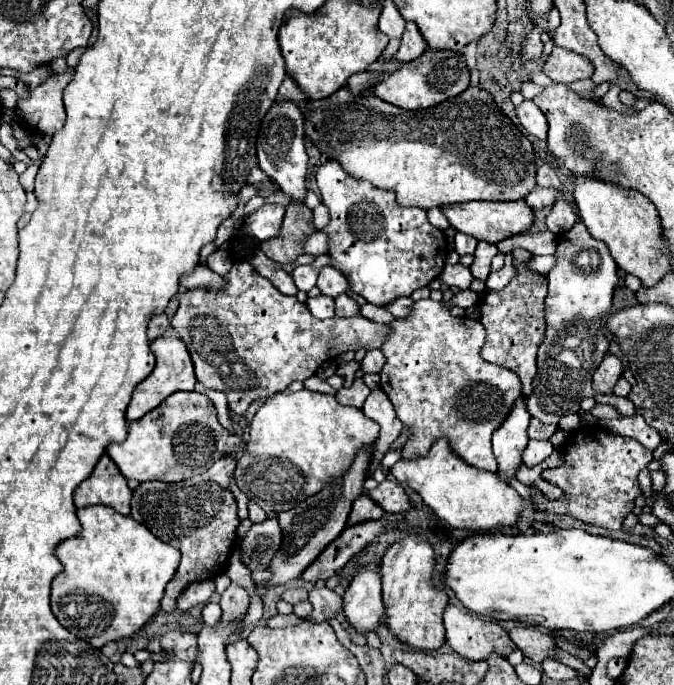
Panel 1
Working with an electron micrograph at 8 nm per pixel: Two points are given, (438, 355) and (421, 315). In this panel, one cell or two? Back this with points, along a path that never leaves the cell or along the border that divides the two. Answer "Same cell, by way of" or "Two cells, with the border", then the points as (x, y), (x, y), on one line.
Same cell, by way of (434, 329)

